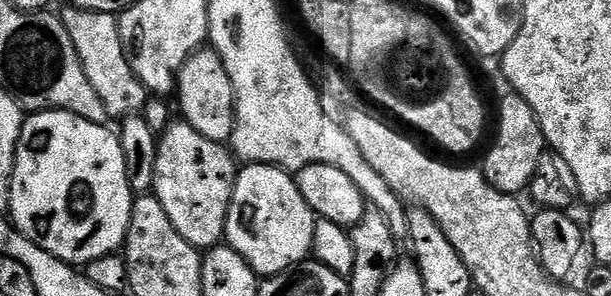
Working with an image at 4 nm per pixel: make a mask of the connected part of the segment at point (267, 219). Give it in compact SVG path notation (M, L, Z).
M251 163L237 172L224 239L248 261L255 275L279 275L297 263L307 262L314 249L315 222L314 210L300 197L291 172L268 163Z

